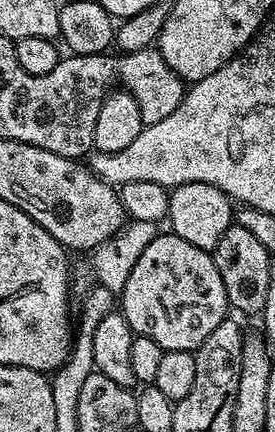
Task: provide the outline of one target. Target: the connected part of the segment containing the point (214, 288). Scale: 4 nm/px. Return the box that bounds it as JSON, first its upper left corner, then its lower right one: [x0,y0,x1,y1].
[119,231,230,351]

